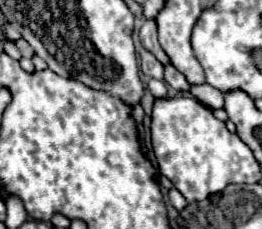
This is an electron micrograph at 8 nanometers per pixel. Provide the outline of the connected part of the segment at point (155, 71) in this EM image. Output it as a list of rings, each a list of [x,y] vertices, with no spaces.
[[[146,50],[140,54],[140,70],[146,76],[156,78],[156,80],[162,80],[162,74],[164,74],[164,66],[150,52],[146,52]]]

